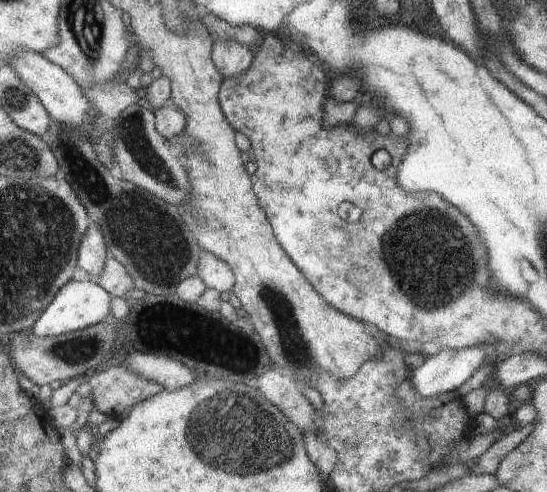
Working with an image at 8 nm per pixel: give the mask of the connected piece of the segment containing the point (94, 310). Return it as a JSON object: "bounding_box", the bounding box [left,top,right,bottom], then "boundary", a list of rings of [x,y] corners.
{"bounding_box":[30,280,111,338],"boundary":[[[71,280],[61,287],[51,304],[39,315],[37,322],[30,330],[39,338],[56,337],[67,333],[77,332],[84,328],[105,322],[111,312],[111,298],[105,289],[95,281]]]}

